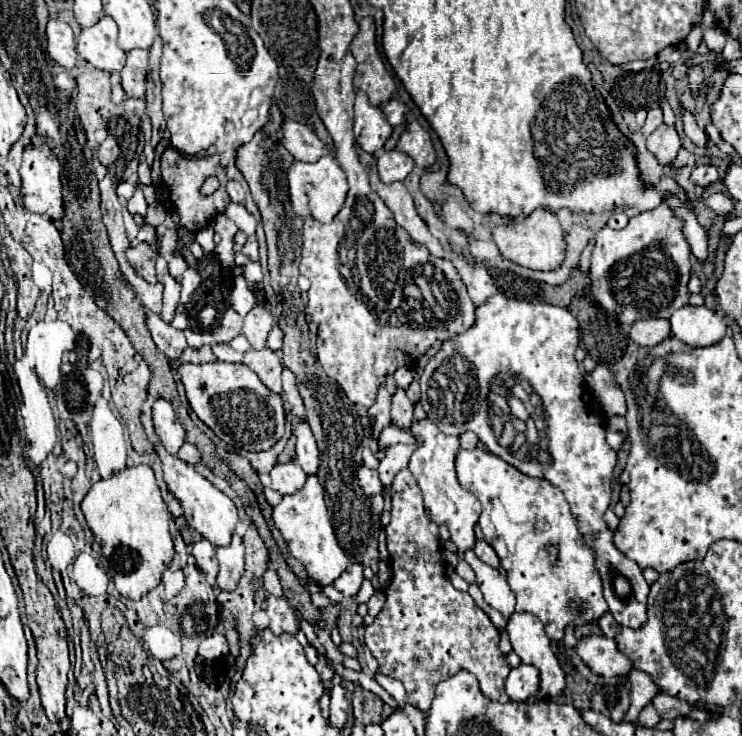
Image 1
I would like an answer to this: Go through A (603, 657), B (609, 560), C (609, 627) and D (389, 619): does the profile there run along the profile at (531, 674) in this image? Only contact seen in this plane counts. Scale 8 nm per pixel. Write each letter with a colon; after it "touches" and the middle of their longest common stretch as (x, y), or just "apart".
A: apart
B: apart
C: apart
D: touches (503, 685)

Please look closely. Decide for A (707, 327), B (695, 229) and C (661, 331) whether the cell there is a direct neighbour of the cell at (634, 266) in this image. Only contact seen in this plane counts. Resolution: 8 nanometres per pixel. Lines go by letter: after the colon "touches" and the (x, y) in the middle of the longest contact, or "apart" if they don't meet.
A: touches (678, 309)
B: touches (680, 217)
C: touches (648, 318)

